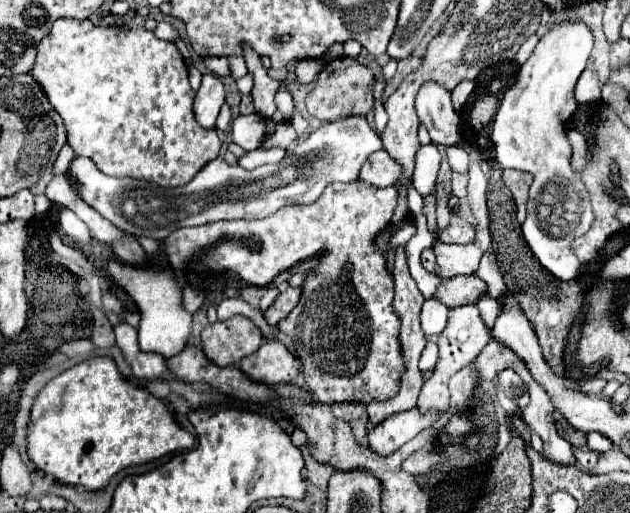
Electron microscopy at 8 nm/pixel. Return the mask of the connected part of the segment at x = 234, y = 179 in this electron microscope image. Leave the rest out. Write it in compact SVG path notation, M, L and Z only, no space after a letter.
M349 116L349 118L327 122L315 132L311 132L303 142L295 146L293 154L291 156L287 154L279 164L267 164L249 172L249 170L243 170L241 166L229 166L219 156L213 162L209 162L189 184L179 188L161 188L151 182L143 182L135 178L111 178L103 174L95 166L95 162L91 162L91 158L83 158L83 156L73 158L69 166L69 176L77 182L79 196L91 208L95 208L103 218L107 218L113 226L137 238L147 236L153 240L165 240L173 230L179 230L183 226L201 226L201 224L211 224L219 220L239 220L239 218L247 218L247 220L265 218L285 204L311 204L319 198L319 194L325 190L327 184L357 180L361 166L377 150L383 150L383 142L379 134L369 126L367 116Z

